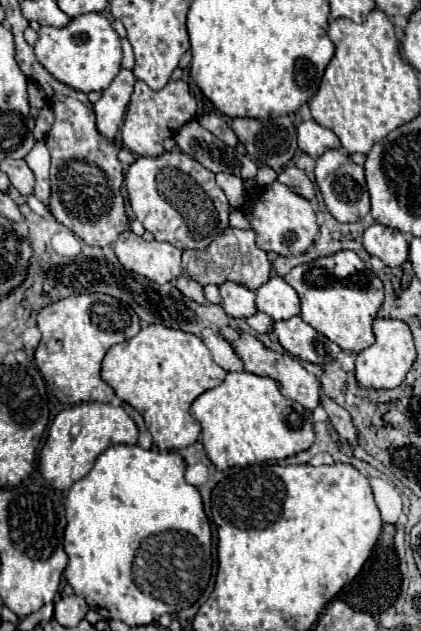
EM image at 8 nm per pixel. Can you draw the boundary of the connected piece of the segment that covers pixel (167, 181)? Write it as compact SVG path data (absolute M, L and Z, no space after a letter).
M164 152L156 158L150 156L140 156L136 158L128 172L126 172L126 190L128 190L128 200L132 206L132 212L136 218L142 222L146 230L154 234L156 240L170 242L172 246L180 250L188 248L206 248L222 230L228 228L228 212L230 212L230 202L220 190L220 186L214 180L214 174L200 166L194 158L188 158L184 152Z

